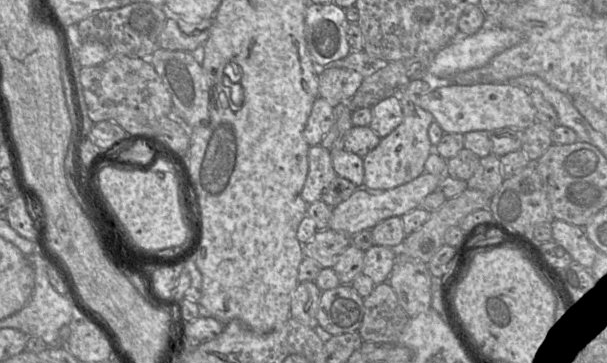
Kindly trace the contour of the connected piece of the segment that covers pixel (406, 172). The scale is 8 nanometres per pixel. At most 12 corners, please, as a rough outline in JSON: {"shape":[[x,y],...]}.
{"shape":[[397,95],[401,124],[363,157],[364,187],[416,179],[435,148],[433,115]]}

